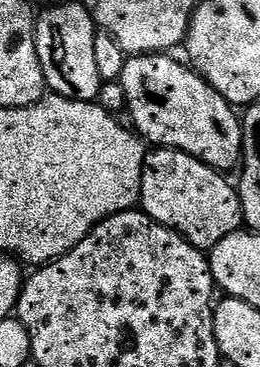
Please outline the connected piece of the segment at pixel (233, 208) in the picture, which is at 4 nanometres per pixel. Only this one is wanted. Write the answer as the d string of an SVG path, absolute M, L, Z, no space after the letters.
M156 148L147 155L144 166L144 189L142 191L142 210L154 221L161 222L185 238L191 246L205 252L225 240L226 236L239 231L244 226L244 213L240 203L240 191L227 182L225 175L202 160L181 150Z

